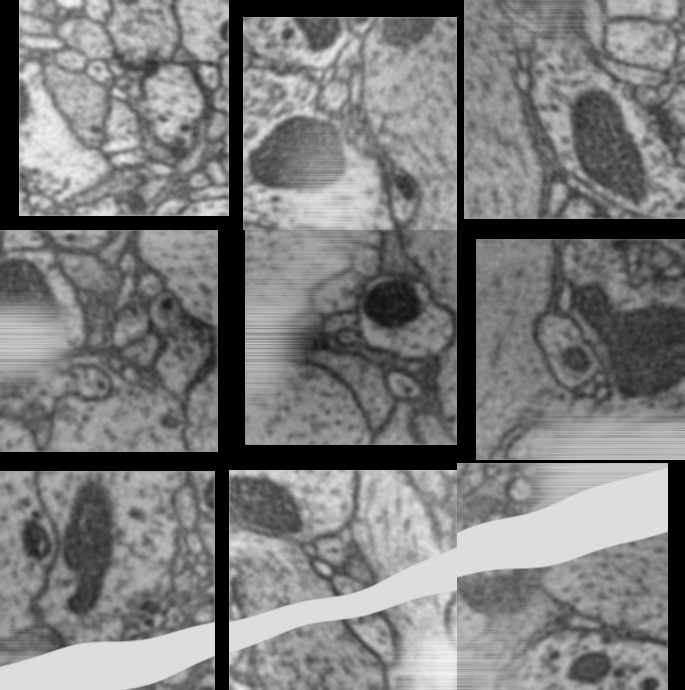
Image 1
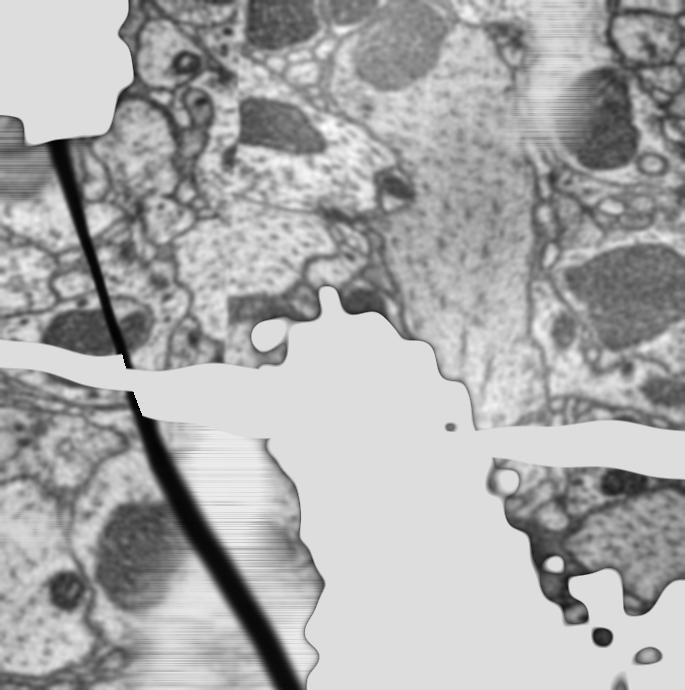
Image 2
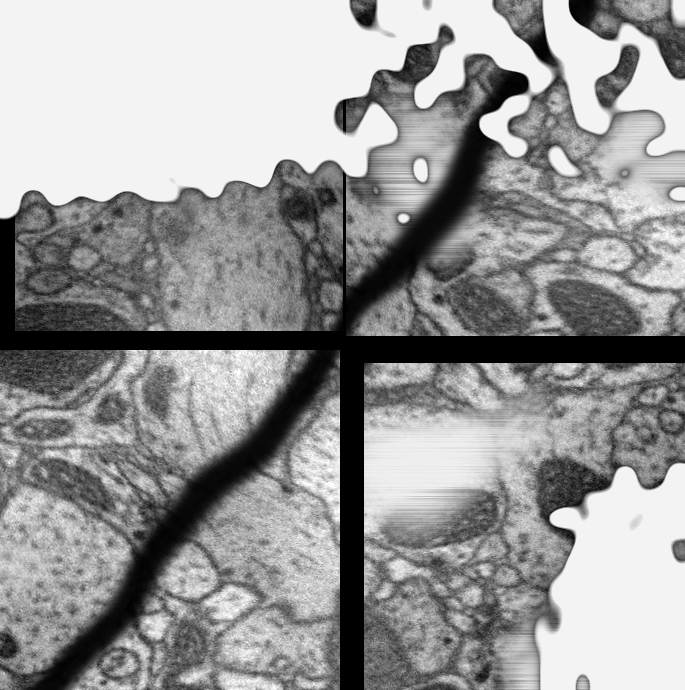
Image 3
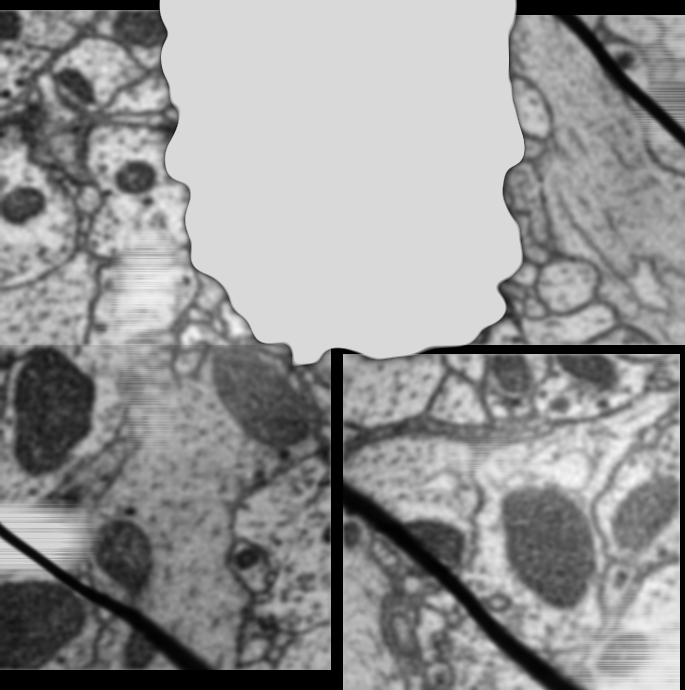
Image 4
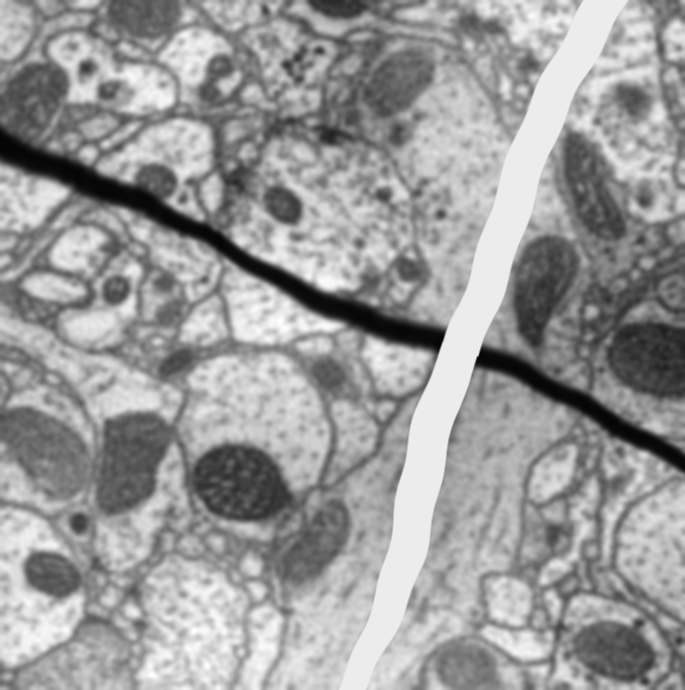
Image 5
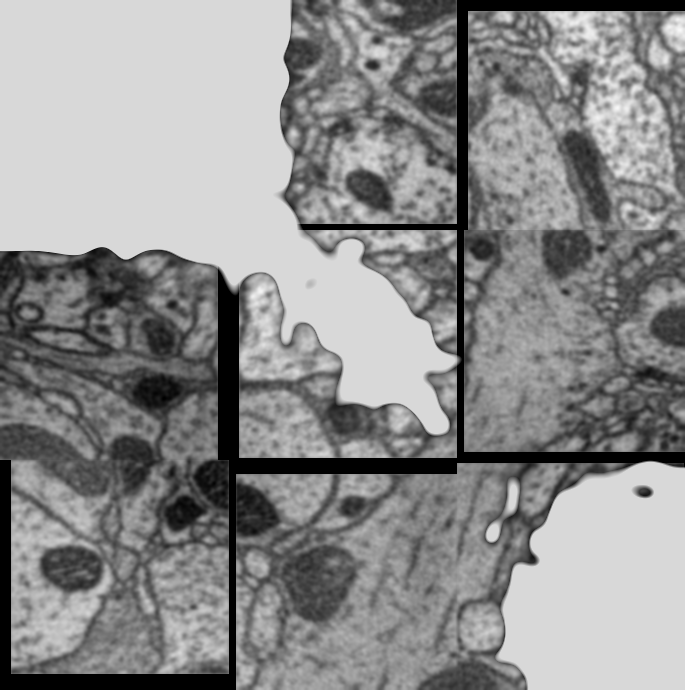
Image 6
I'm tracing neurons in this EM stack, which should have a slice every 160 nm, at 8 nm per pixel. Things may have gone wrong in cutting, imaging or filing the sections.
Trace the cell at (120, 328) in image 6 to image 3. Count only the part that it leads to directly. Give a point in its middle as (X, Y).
(609, 319)

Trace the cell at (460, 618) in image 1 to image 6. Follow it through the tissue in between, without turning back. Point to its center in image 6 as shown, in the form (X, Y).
(482, 628)

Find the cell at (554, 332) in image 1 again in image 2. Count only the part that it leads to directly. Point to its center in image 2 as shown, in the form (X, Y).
(650, 389)

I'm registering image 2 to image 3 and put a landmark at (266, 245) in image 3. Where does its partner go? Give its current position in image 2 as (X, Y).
(441, 237)

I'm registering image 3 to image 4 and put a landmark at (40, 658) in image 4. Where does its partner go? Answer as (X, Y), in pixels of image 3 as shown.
(59, 376)

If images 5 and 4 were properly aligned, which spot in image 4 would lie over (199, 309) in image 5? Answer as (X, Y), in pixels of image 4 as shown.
(458, 376)

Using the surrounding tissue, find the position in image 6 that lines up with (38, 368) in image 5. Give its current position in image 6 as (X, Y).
(23, 392)

